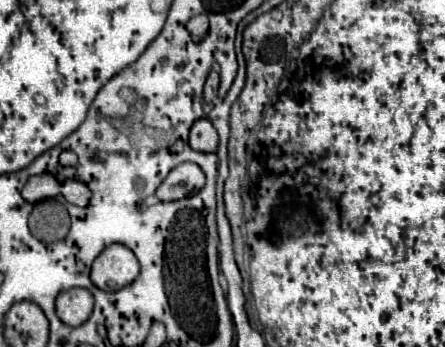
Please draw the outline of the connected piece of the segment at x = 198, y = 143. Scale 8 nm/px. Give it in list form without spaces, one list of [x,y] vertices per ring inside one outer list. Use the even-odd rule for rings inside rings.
[[[202,118],[192,126],[192,130],[190,130],[190,148],[196,150],[196,152],[204,152],[204,154],[216,152],[216,148],[218,148],[218,132],[212,126],[210,120]]]

